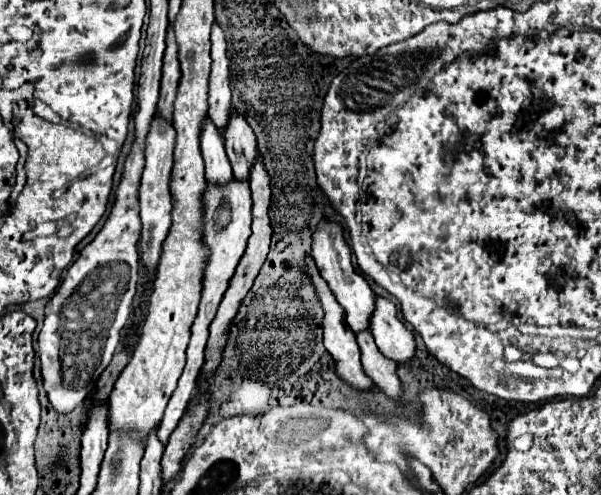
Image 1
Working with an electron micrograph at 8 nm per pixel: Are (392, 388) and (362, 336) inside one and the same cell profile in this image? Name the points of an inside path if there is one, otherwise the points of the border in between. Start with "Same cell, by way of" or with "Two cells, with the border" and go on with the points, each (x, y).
Same cell, by way of (366, 348)

